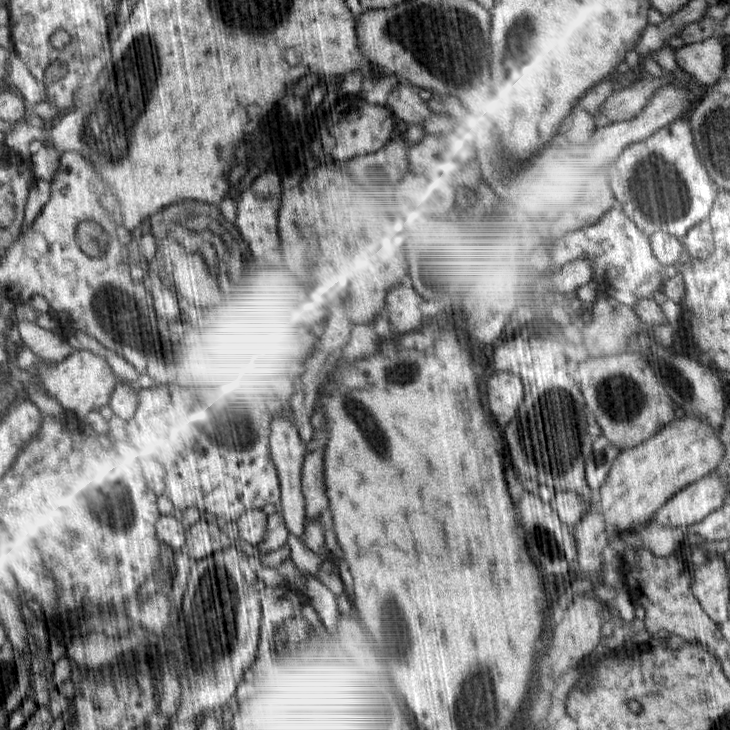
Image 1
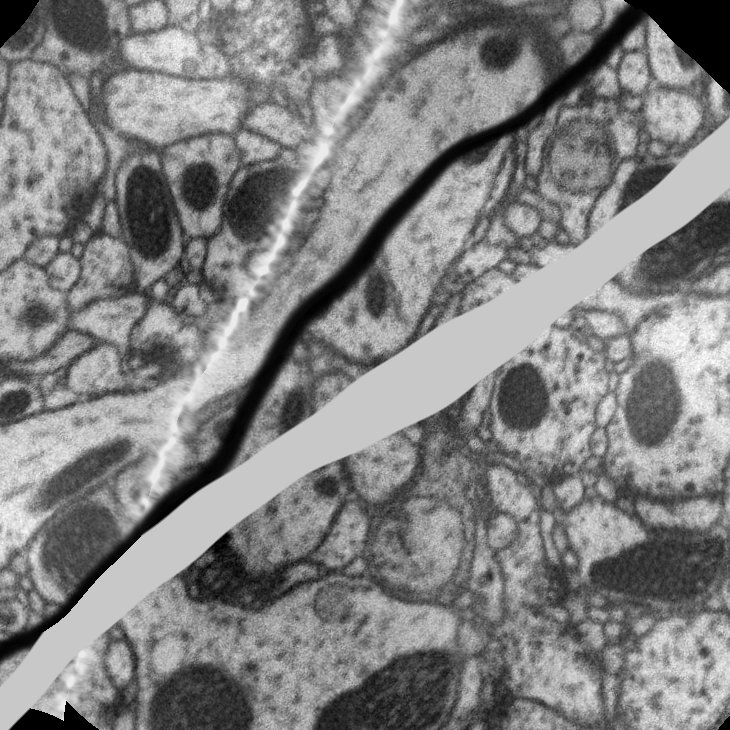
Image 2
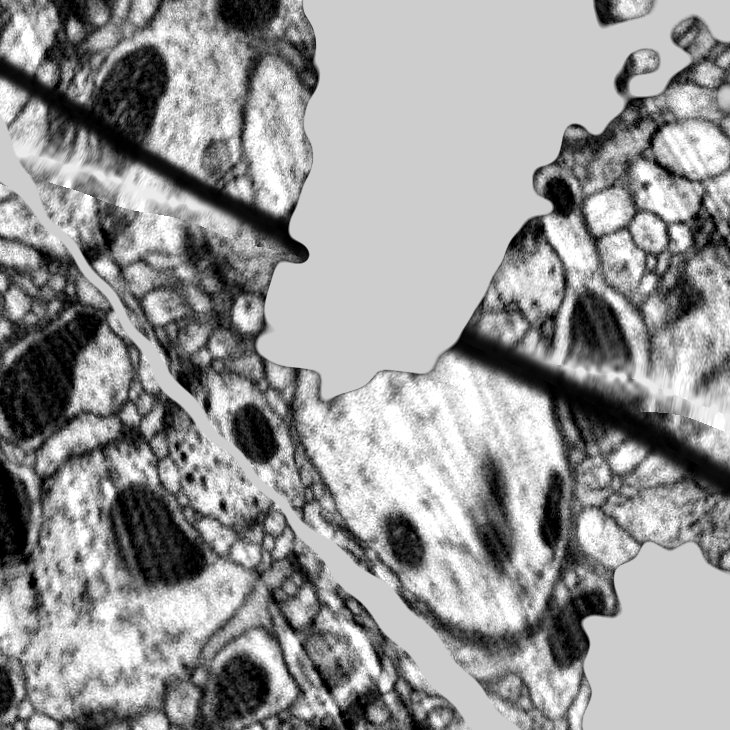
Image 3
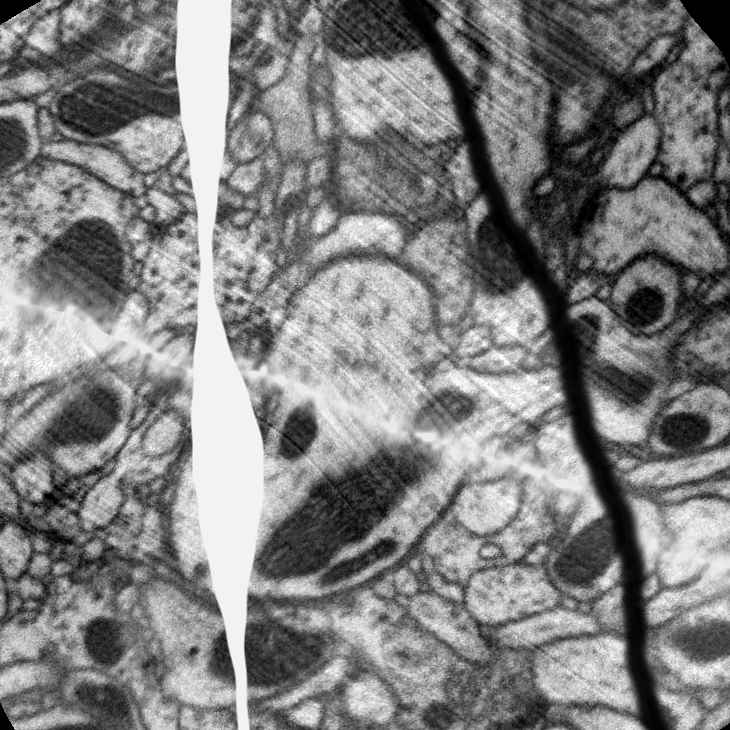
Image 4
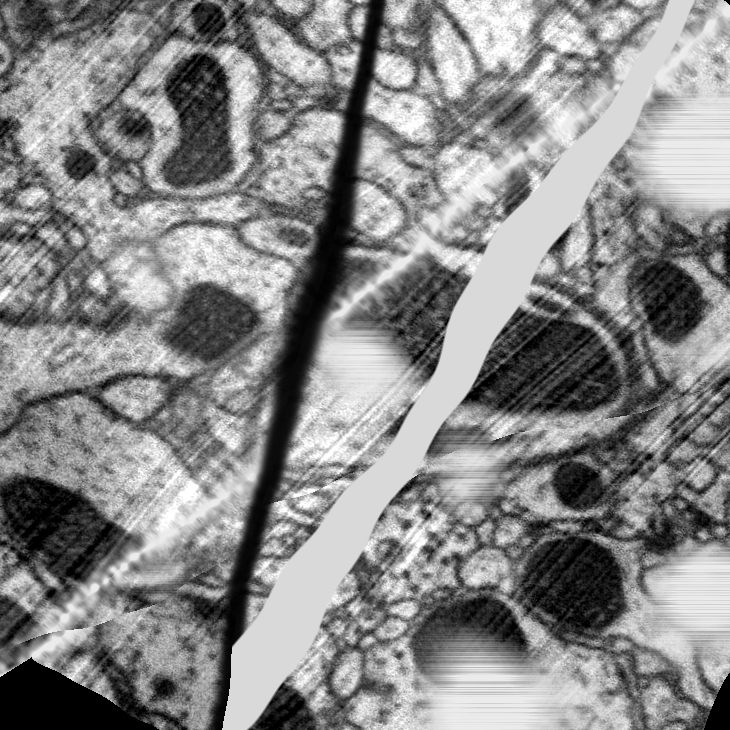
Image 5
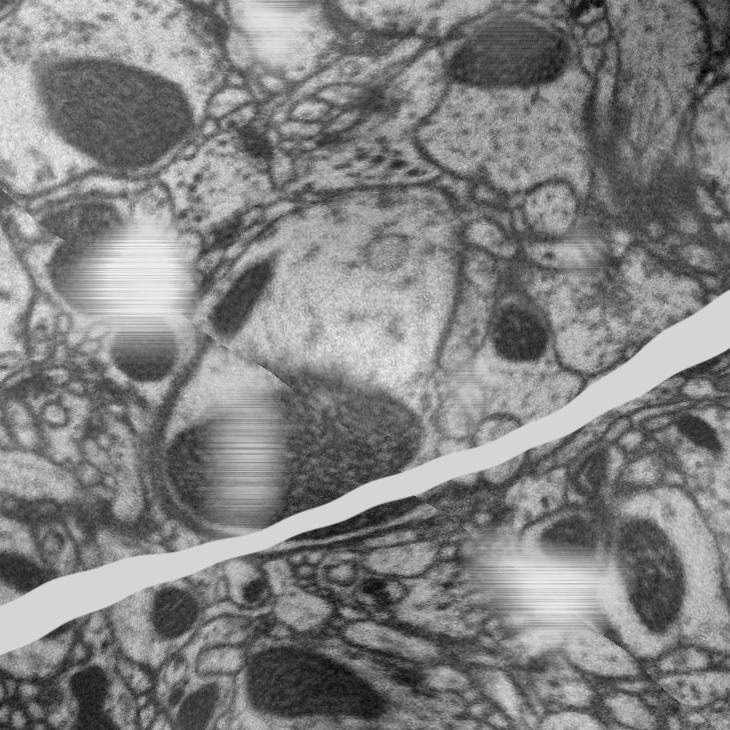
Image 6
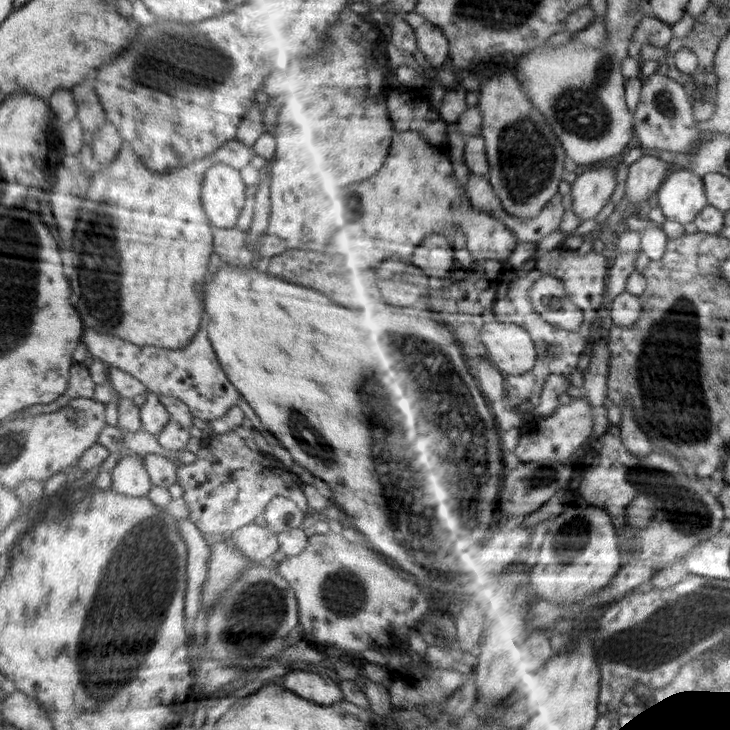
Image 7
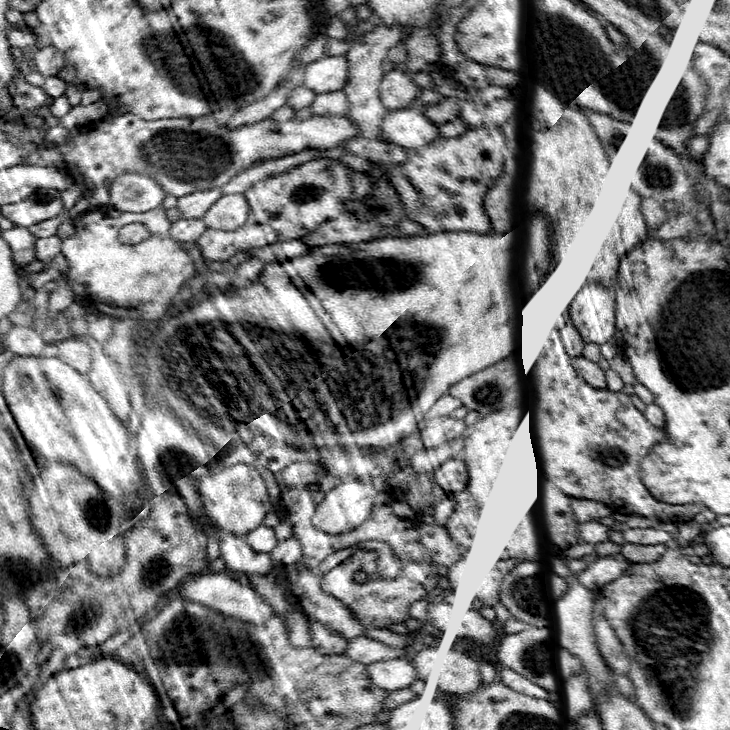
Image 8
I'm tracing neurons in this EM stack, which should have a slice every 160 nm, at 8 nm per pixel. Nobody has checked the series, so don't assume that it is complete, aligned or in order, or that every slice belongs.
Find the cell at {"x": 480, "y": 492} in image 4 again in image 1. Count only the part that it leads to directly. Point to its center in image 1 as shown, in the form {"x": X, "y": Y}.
{"x": 504, "y": 392}

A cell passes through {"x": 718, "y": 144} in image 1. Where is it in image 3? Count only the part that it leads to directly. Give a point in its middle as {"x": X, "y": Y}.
{"x": 694, "y": 149}

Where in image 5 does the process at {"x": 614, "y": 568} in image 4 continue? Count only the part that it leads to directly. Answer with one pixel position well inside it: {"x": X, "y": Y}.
{"x": 406, "y": 112}

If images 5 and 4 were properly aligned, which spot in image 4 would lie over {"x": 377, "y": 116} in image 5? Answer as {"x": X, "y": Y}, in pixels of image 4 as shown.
{"x": 590, "y": 545}

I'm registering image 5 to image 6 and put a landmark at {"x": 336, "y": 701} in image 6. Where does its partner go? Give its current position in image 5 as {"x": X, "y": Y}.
{"x": 493, "y": 83}

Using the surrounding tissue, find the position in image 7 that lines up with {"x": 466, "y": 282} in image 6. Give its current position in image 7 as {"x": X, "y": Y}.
{"x": 295, "y": 287}

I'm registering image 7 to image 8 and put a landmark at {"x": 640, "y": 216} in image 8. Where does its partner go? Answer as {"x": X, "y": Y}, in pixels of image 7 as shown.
{"x": 117, "y": 176}

